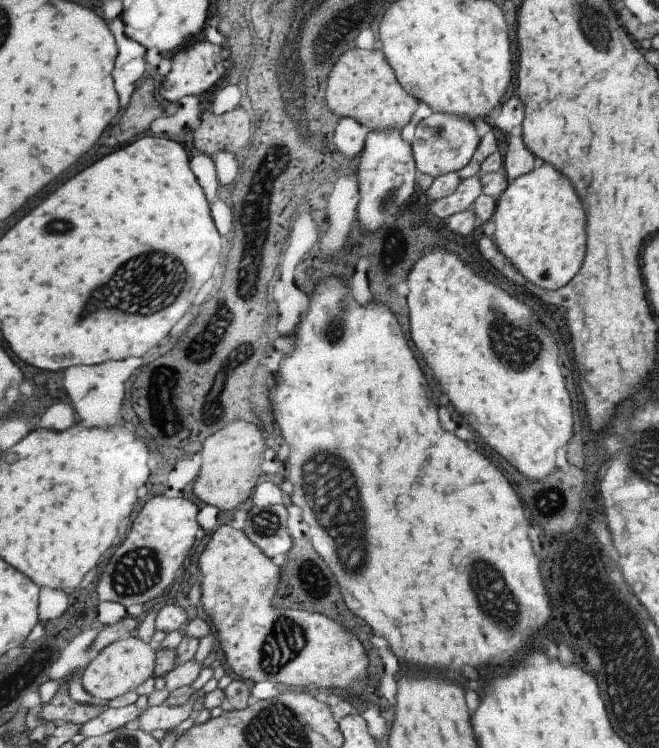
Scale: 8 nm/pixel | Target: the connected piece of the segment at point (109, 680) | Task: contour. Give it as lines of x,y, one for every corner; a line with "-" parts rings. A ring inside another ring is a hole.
126,637
115,641
100,653
94,655
82,671
82,681
89,694
96,699
119,698
121,694
137,690
143,682
154,677
156,669
156,647
153,643
145,643
138,637

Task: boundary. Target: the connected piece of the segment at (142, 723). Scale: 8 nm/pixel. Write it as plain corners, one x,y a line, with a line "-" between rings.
165,702
156,707
149,708
140,716
137,724
147,732
153,732
160,728
165,732
179,726
181,722
185,722
187,718
195,716
192,705
170,705

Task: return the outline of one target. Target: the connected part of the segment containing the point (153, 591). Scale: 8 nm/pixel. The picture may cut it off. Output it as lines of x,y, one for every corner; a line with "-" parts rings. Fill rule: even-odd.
155,496
151,498
145,508
141,510
141,514
137,516
133,530
129,532
127,540
117,548
115,556
109,560
105,574
101,578
99,584
99,598
107,600
107,602
121,602
123,606
129,608
133,604
147,604
151,600
155,600
157,596
161,596
175,580
177,580
177,572
183,568
189,552
193,550
201,524
198,521
199,506
195,502
191,502
189,498

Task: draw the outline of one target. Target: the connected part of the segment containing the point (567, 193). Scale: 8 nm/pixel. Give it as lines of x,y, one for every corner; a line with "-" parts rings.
543,163
538,169
529,174
520,176
514,180
507,190
498,199
498,205
492,221
496,225
491,235
497,248
504,254
509,262
535,286
541,286
539,290
559,290
567,286
577,272
583,266
585,260
585,248
587,248
587,214
583,210
583,204
579,200
579,194
575,192
573,184
567,176
557,172
551,164

